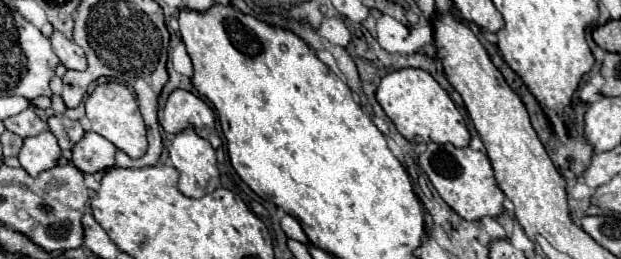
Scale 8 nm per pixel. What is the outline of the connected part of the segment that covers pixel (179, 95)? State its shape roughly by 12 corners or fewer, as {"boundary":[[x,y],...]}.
{"boundary":[[175,90],[161,126],[167,134],[191,128],[209,138],[215,114],[199,96]]}

